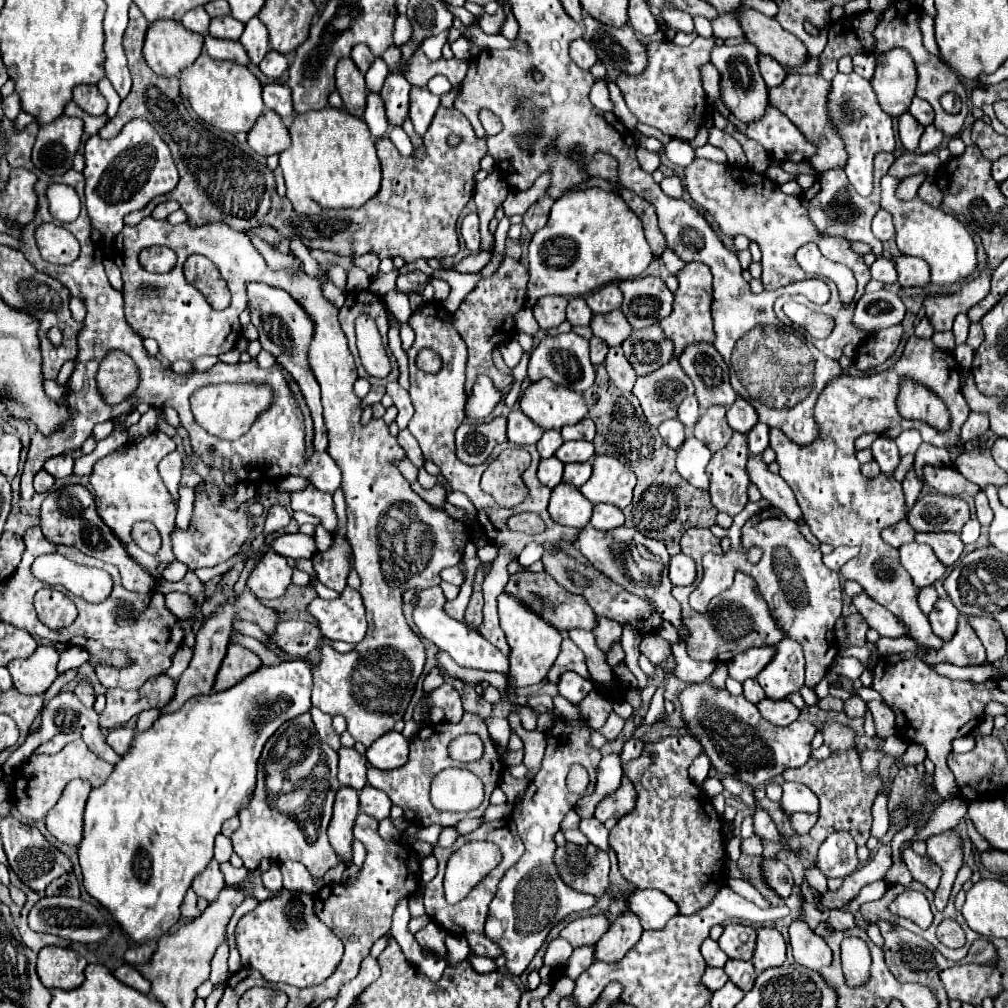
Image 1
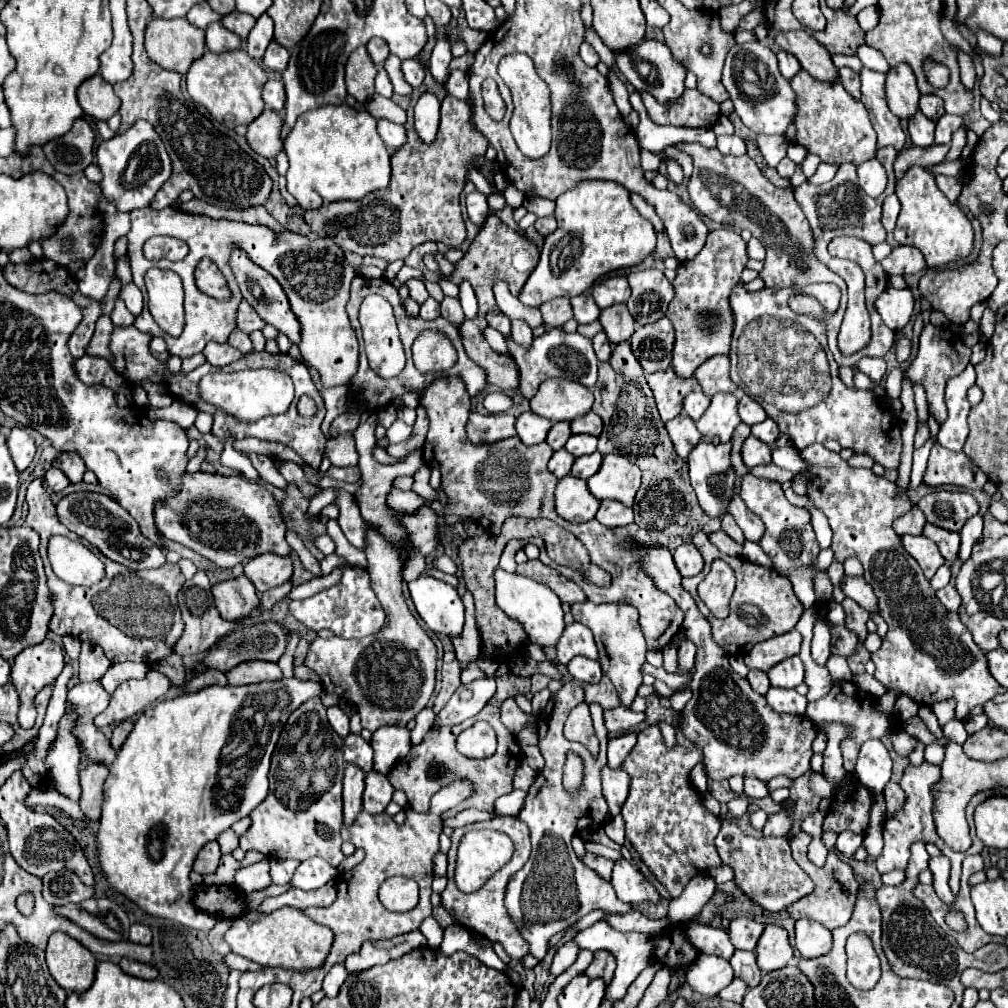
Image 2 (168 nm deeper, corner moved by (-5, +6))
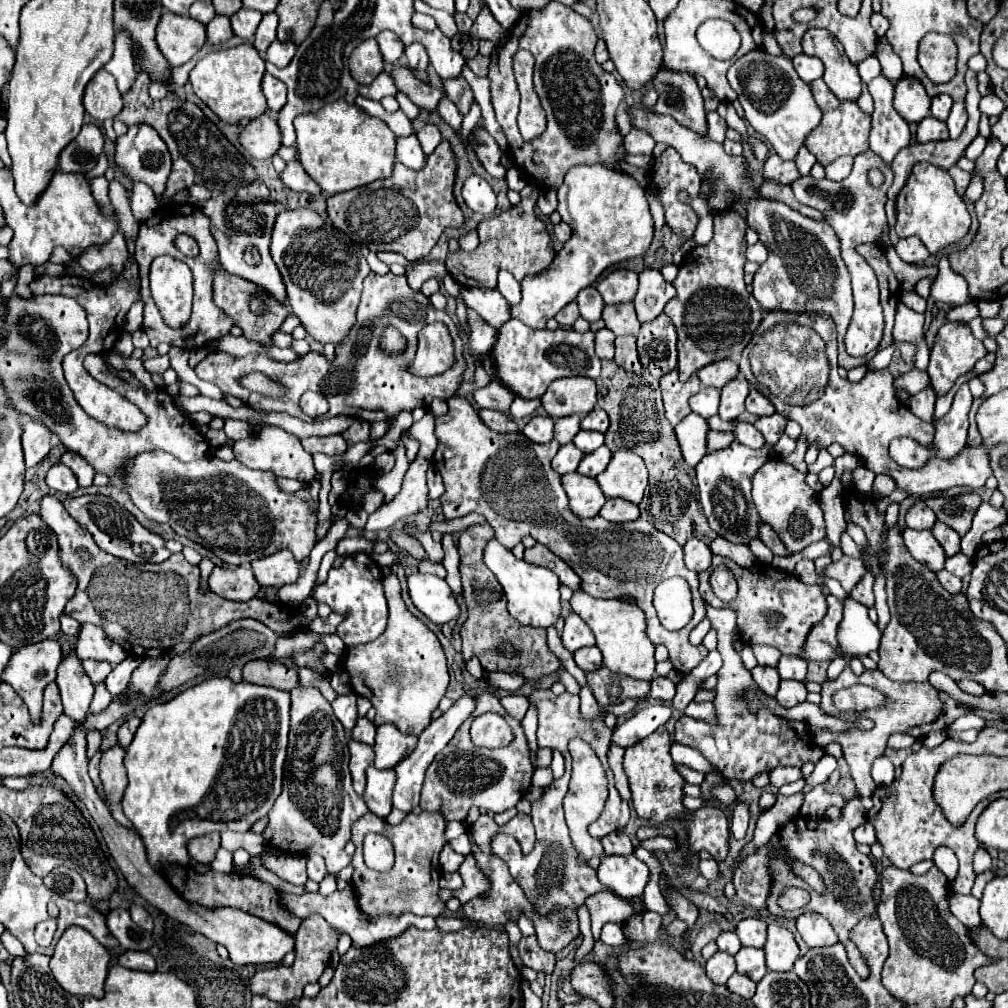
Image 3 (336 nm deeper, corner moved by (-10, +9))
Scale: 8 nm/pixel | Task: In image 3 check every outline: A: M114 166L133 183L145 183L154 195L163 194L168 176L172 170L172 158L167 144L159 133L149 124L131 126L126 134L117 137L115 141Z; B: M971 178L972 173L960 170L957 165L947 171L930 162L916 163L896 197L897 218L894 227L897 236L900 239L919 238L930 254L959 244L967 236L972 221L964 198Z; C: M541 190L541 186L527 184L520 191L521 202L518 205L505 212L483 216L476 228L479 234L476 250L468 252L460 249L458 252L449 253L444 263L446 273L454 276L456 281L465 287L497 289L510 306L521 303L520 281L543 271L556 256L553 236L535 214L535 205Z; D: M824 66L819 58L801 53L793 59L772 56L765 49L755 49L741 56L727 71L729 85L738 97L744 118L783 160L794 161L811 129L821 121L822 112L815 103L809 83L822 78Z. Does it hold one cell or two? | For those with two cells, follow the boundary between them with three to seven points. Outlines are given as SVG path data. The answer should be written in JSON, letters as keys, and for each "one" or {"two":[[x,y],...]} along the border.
{"A":"one","B":{"two":[[948,170],[954,184],[954,189],[963,197]]},"C":{"two":[[519,281],[509,271],[502,269],[497,274],[496,288]]},"D":{"two":[[792,59],[791,63],[796,73],[808,84]]}}

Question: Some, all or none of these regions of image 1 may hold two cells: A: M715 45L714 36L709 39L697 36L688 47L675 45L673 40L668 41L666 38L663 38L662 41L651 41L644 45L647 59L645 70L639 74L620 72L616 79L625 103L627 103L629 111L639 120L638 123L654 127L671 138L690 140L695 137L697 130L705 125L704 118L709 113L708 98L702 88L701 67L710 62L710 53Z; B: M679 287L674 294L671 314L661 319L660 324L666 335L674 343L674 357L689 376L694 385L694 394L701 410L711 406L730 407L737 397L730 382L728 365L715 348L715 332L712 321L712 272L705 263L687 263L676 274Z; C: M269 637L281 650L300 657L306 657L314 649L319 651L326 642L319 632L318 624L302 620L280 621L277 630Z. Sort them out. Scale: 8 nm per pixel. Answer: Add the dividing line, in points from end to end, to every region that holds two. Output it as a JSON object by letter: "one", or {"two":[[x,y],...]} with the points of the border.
{"A":"one","B":{"two":[[713,342],[700,341],[690,343],[680,353],[679,358]]},"C":"one"}

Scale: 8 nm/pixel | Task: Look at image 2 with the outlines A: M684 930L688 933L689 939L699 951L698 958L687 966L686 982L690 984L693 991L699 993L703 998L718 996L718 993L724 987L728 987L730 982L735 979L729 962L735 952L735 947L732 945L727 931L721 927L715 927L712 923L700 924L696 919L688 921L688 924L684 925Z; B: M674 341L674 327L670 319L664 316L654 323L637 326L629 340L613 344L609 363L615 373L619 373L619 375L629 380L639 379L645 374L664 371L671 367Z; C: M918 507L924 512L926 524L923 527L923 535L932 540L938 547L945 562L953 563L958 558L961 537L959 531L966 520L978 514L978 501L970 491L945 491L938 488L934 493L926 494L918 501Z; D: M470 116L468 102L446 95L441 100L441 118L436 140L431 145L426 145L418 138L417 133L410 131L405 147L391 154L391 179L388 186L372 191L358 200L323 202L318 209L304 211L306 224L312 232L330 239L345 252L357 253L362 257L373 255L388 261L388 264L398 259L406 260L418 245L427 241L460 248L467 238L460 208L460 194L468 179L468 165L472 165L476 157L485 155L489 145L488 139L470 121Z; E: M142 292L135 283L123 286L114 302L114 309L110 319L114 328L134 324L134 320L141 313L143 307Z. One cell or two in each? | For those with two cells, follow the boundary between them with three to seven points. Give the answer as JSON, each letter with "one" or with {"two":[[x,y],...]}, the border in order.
{"A":{"two":[[699,954],[709,953],[728,960]]},"B":{"two":[[629,340],[630,349],[644,374]]},"C":{"two":[[927,522],[943,528],[958,532]]},"D":"one","E":{"two":[[120,293],[120,297],[127,310],[134,318]]}}

